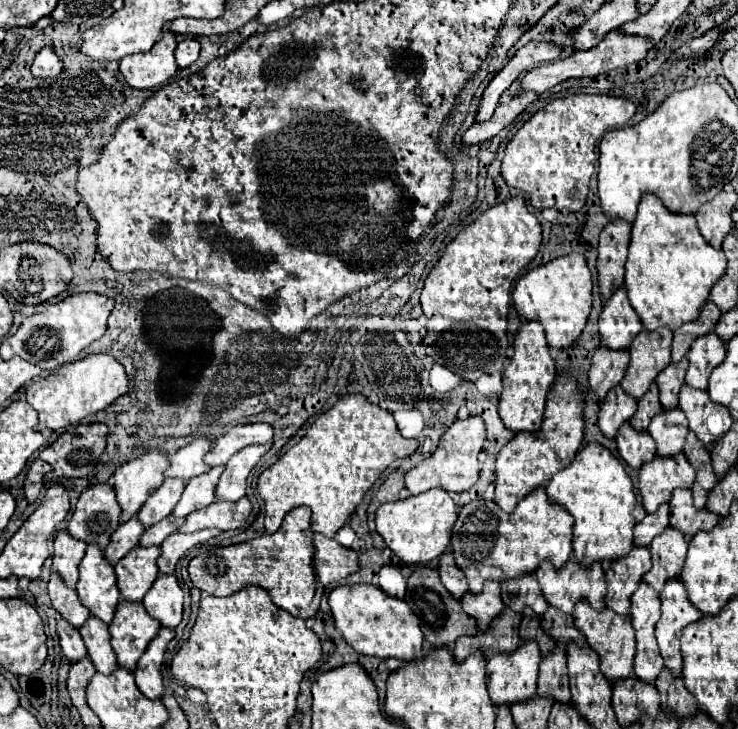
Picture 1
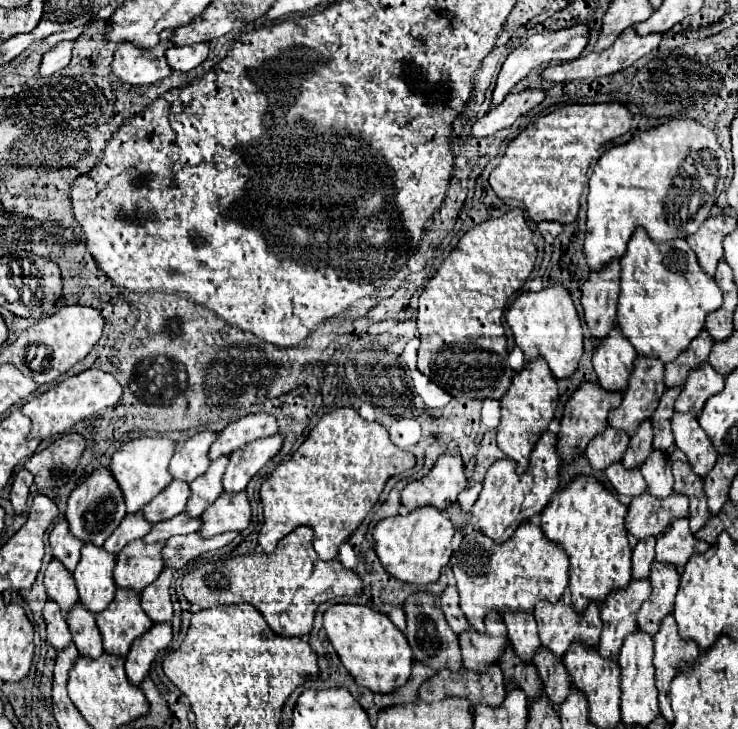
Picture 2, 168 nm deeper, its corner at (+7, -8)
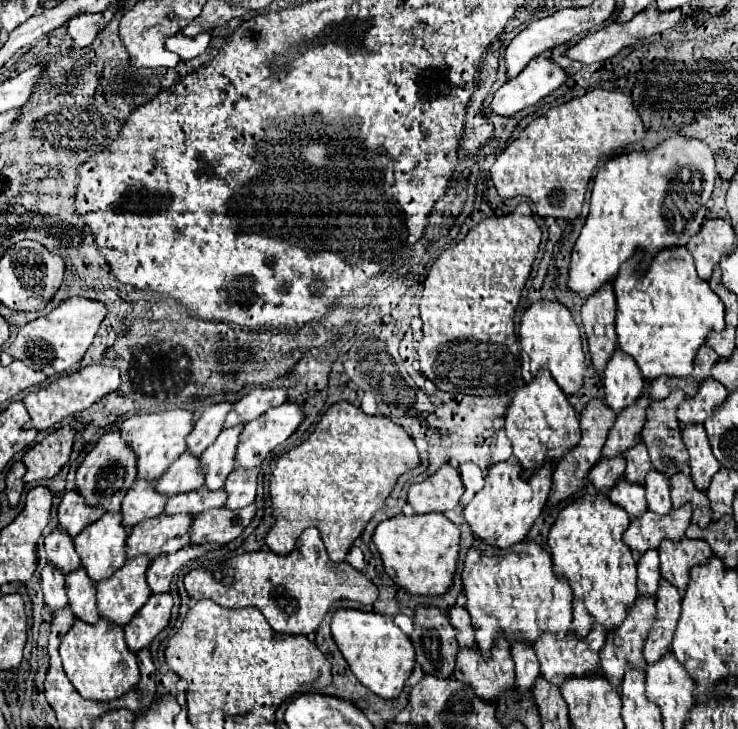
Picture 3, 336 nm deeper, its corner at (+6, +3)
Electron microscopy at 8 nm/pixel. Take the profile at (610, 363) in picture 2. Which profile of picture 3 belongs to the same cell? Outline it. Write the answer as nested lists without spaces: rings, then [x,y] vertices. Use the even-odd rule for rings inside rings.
[[[615,350],[613,358],[605,368],[603,386],[605,386],[605,402],[609,404],[609,408],[621,412],[623,408],[635,404],[641,398],[645,382],[635,360],[629,354]]]

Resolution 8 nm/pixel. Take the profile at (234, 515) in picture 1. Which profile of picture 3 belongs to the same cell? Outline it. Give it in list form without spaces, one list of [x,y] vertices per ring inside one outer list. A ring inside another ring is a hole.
[[[235,468],[227,482],[225,482],[225,490],[229,494],[227,498],[227,508],[229,510],[237,510],[237,508],[245,508],[249,504],[255,502],[255,494],[257,494],[257,476],[259,476],[261,468]]]

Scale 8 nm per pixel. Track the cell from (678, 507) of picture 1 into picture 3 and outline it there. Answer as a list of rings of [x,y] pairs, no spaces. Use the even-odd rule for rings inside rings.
[[[683,538],[681,542],[665,540],[659,548],[661,576],[675,588],[685,590],[689,584],[689,568],[705,564],[709,556],[711,548],[709,544],[705,544],[705,540],[689,540],[689,538]]]

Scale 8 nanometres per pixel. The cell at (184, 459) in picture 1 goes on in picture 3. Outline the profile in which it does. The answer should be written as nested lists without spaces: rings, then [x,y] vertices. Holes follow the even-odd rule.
[[[221,400],[221,402],[215,402],[203,410],[201,418],[195,422],[193,432],[187,436],[187,450],[189,452],[193,452],[195,456],[201,456],[201,452],[209,444],[215,442],[215,438],[223,430],[223,422],[225,422],[225,416],[229,414],[231,406],[233,406],[231,402]]]

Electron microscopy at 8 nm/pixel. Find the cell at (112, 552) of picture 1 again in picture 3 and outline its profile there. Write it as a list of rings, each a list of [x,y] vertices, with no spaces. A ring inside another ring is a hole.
[[[135,480],[133,488],[129,488],[123,500],[123,524],[131,528],[141,520],[159,516],[165,508],[167,498],[169,496],[161,496],[157,492],[155,482],[149,484],[149,480]]]

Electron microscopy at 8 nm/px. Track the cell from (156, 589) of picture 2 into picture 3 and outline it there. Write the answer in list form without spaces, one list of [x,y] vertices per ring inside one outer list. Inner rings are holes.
[[[191,544],[191,546],[185,546],[173,554],[165,554],[165,556],[157,556],[149,570],[147,570],[147,582],[151,586],[151,592],[169,592],[169,584],[171,584],[171,578],[175,574],[177,568],[181,568],[185,562],[189,560],[195,560],[195,558],[201,558],[205,552],[209,550],[217,550],[221,548],[221,544]]]

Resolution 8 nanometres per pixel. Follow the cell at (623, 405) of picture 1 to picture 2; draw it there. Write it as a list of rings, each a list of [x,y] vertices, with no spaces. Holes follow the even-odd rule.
[[[606,427],[604,435],[596,435],[596,439],[592,439],[592,443],[588,443],[586,447],[586,457],[590,461],[590,465],[598,471],[604,471],[610,463],[620,461],[626,447],[628,447],[630,437],[614,427]]]

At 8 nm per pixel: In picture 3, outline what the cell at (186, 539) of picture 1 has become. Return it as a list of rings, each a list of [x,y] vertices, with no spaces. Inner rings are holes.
[[[245,506],[237,512],[229,512],[229,508],[213,508],[209,512],[201,512],[201,516],[195,516],[191,524],[191,542],[193,544],[205,544],[205,542],[219,542],[227,544],[235,540],[253,520],[257,512],[257,506]]]

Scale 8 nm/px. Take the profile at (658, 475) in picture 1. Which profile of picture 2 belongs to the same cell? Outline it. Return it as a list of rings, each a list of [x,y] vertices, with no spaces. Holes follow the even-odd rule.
[[[642,493],[632,499],[626,515],[626,529],[636,539],[648,535],[658,535],[674,517],[688,515],[688,497],[686,495],[668,495],[664,499],[652,499],[652,495]]]

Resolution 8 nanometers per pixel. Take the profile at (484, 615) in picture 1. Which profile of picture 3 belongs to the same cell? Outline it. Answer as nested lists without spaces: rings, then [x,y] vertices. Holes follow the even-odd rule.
[[[499,640],[491,650],[491,660],[485,660],[477,648],[459,650],[453,676],[469,684],[477,696],[481,696],[481,700],[493,700],[497,704],[503,692],[515,688],[515,664],[511,658],[511,646],[507,640]]]

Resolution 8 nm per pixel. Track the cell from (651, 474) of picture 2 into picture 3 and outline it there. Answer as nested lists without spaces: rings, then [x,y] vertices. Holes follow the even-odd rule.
[[[651,470],[647,474],[647,482],[645,482],[645,492],[647,492],[647,504],[649,508],[663,516],[671,512],[671,498],[669,498],[669,480],[659,472]]]

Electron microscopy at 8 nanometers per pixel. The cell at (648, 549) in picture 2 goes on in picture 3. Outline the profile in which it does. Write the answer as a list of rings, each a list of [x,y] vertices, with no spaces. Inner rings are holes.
[[[649,550],[641,556],[641,562],[637,566],[637,586],[639,586],[639,596],[655,596],[657,586],[661,580],[659,574],[659,554],[657,550]]]

